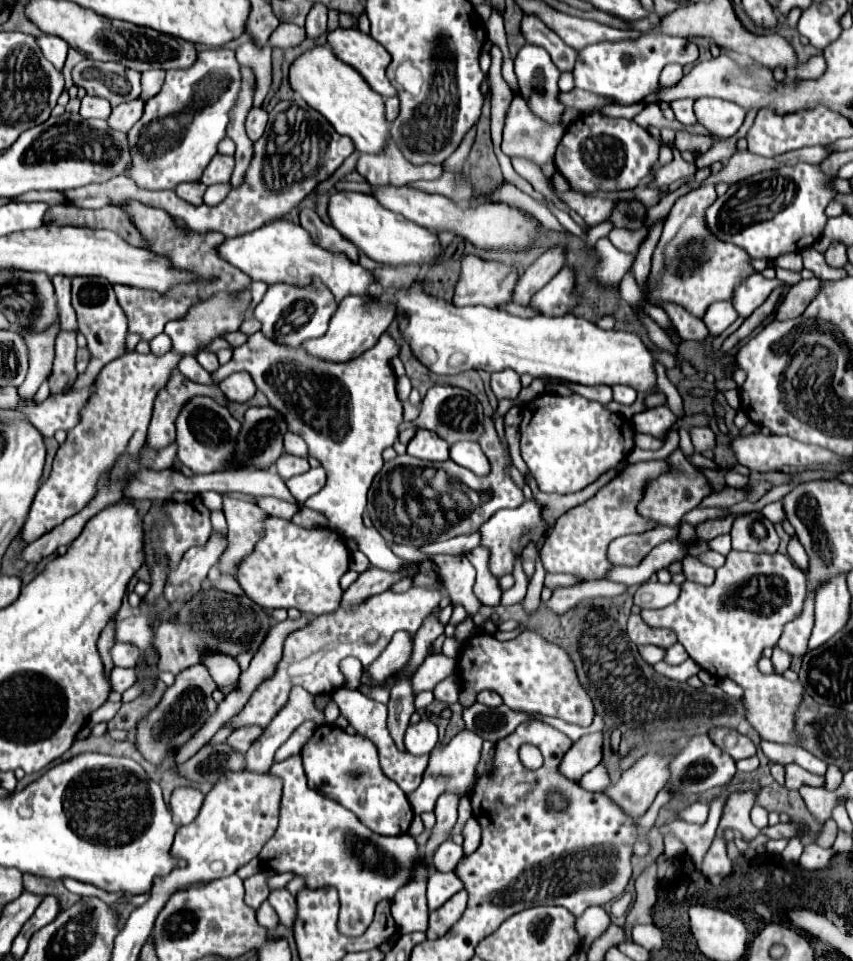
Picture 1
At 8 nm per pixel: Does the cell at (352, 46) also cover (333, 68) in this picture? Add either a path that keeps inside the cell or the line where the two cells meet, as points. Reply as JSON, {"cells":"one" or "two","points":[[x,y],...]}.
{"cells":"two","points":[[331,49],[337,56],[337,59],[353,66],[353,69],[356,69],[357,73],[363,76],[369,87],[384,98]]}

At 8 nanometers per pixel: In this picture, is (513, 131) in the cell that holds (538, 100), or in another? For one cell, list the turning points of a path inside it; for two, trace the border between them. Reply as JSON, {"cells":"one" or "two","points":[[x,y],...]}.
{"cells":"two","points":[[519,93],[521,97],[525,98],[529,109],[539,119],[548,124],[562,125]]}

